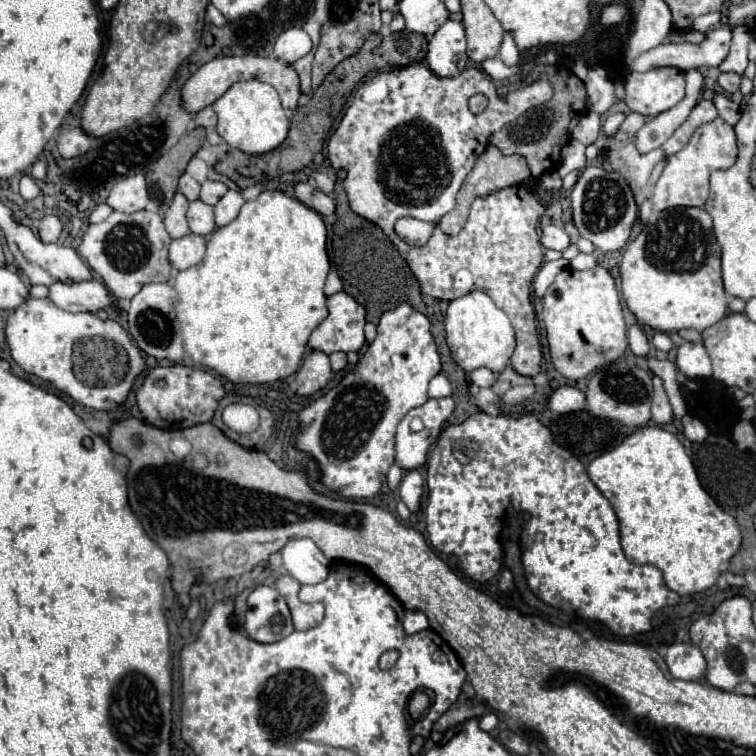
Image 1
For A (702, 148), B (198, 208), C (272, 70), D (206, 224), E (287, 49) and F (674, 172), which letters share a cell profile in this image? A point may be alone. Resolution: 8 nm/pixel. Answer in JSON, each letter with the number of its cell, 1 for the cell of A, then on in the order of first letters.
{"A":1,"B":2,"C":3,"D":2,"E":4,"F":1}

